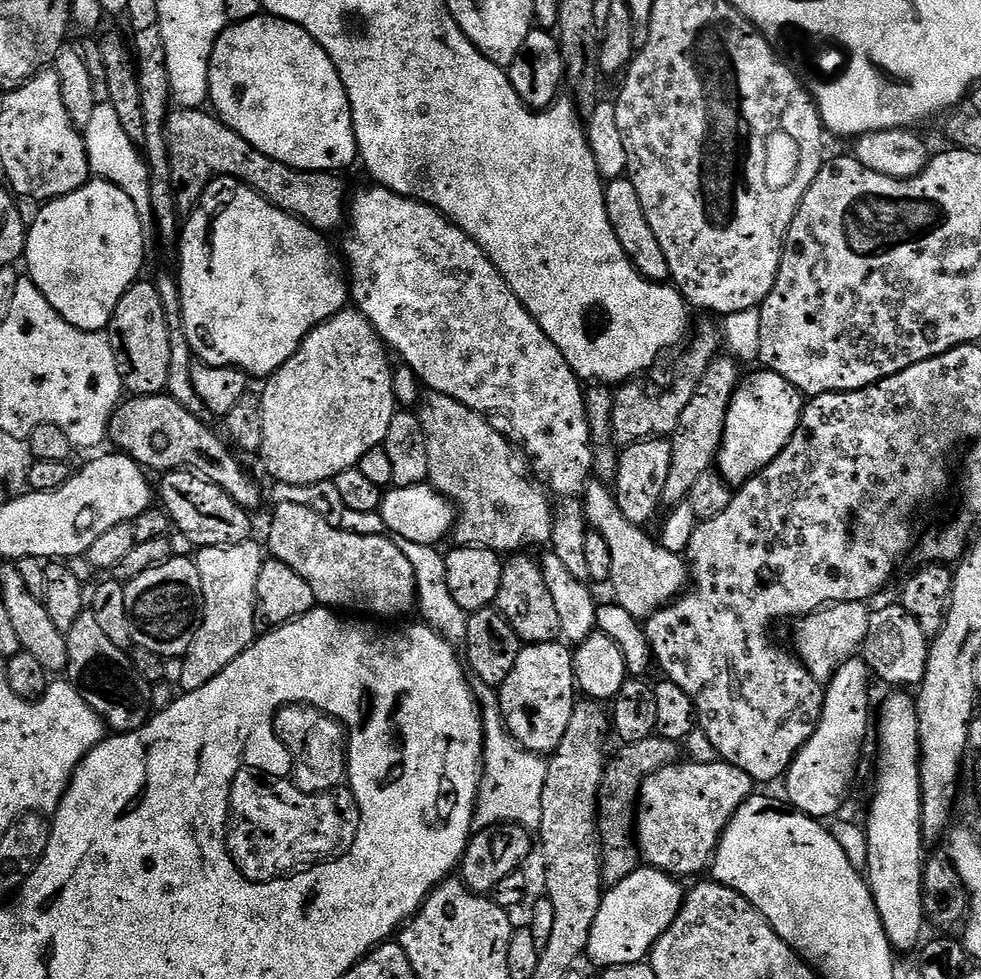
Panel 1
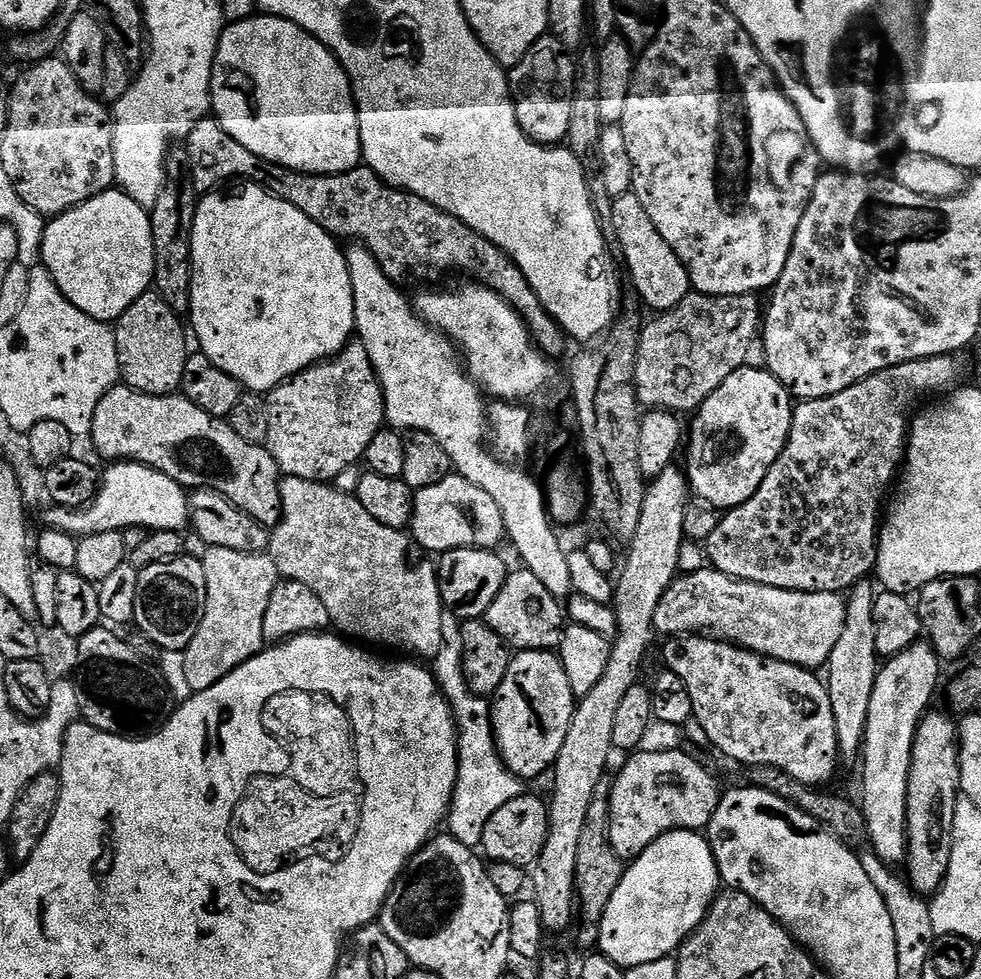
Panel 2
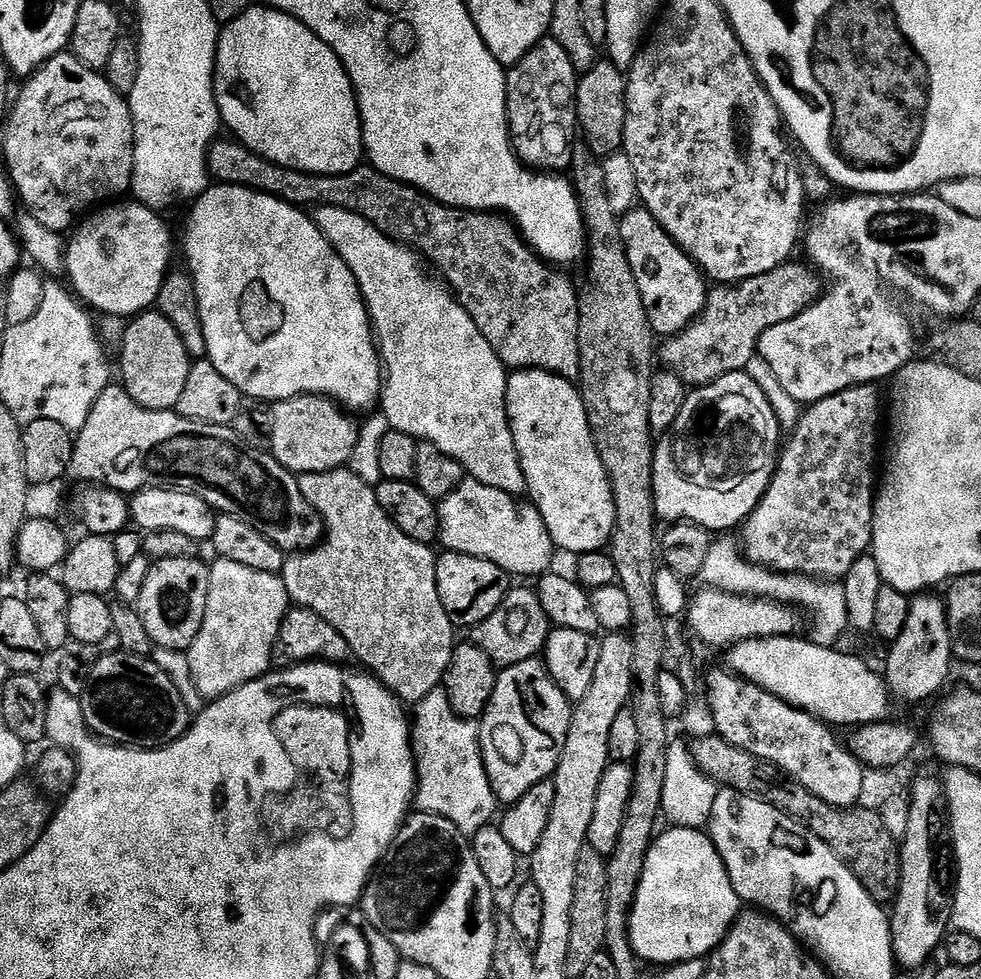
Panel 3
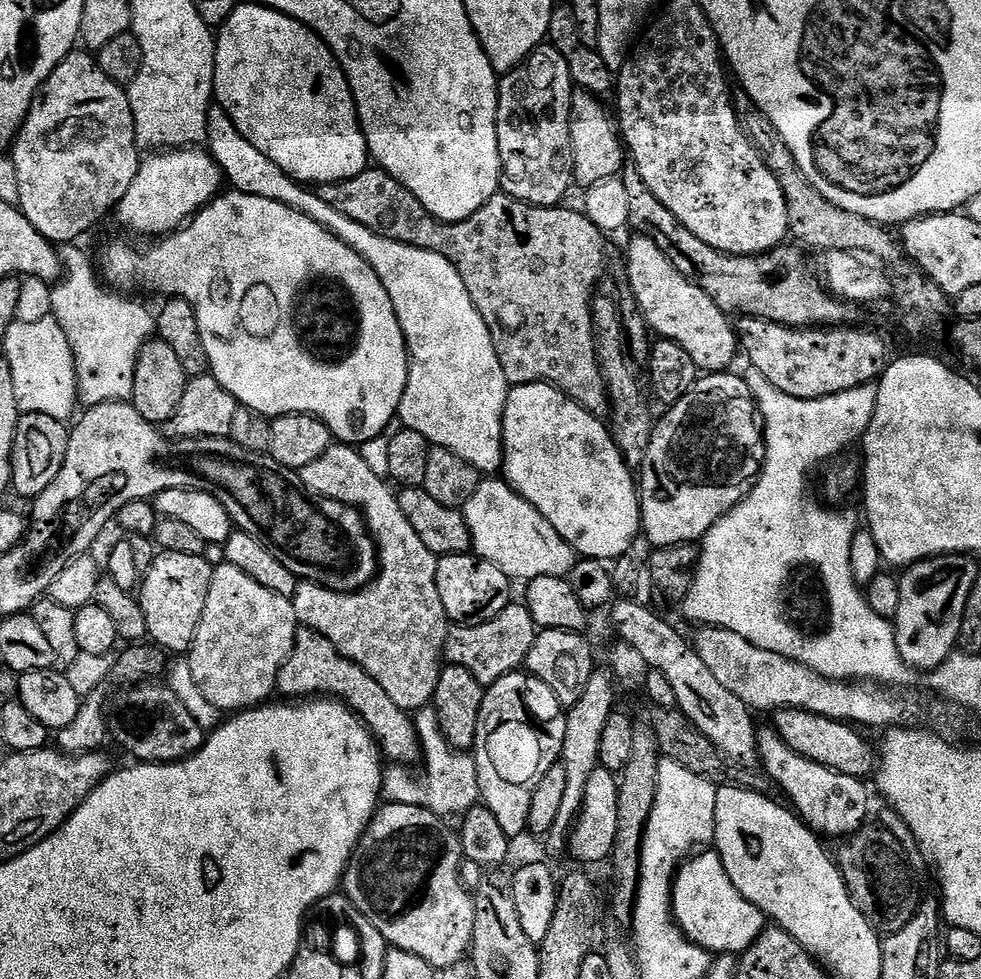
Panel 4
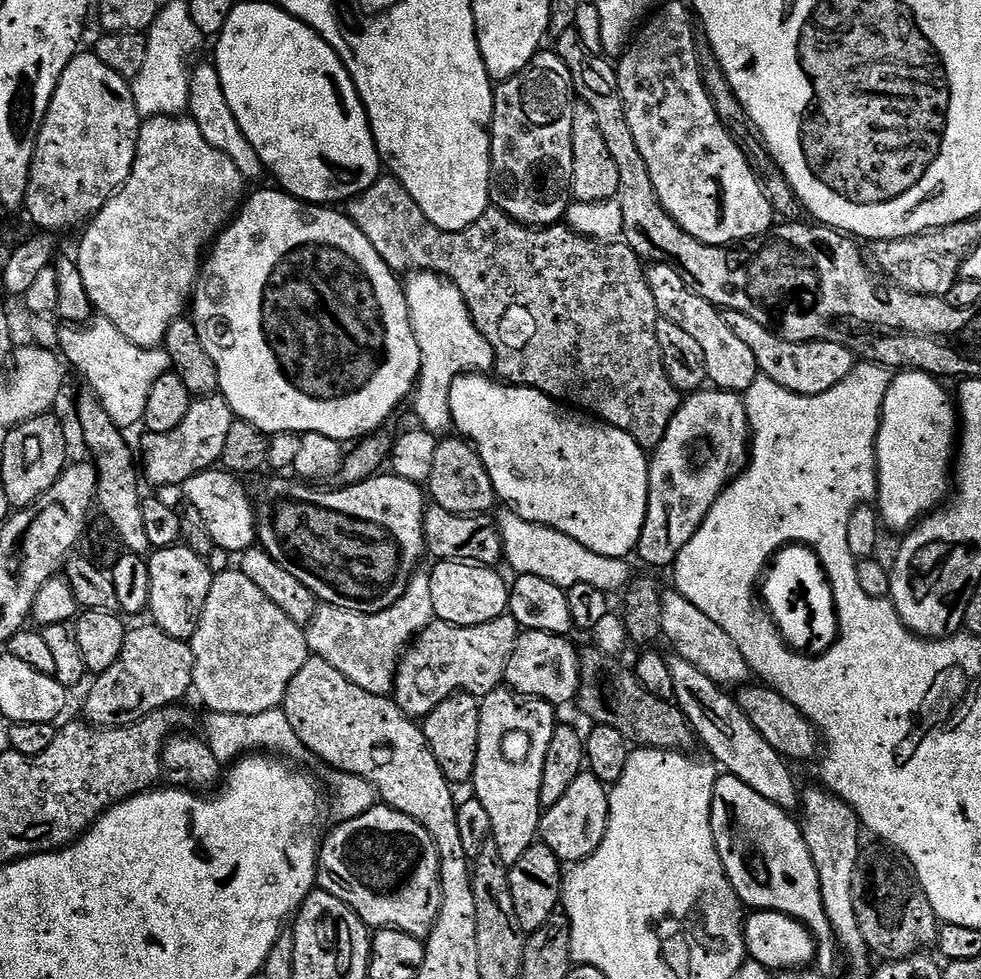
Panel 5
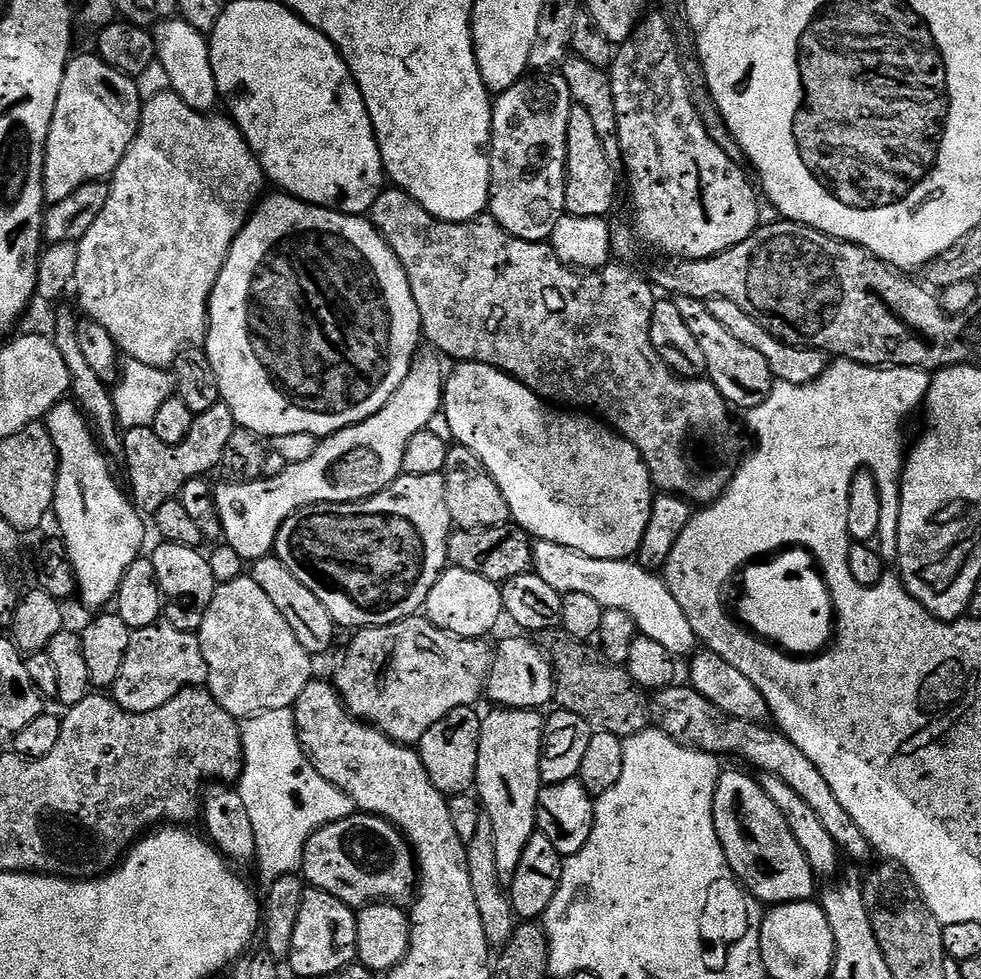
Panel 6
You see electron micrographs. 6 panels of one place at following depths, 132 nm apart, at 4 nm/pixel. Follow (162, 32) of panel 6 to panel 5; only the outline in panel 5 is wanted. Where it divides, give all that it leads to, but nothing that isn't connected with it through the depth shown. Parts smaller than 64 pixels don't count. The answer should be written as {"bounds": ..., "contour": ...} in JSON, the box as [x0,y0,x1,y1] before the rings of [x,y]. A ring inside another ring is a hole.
{"bounds":[187,63,265,182],"contour":[[[215,63],[198,64],[191,69],[188,77],[190,94],[188,95],[187,115],[198,126],[198,130],[202,130],[202,138],[206,138],[206,142],[210,142],[214,150],[222,150],[222,154],[226,154],[226,158],[230,158],[230,162],[238,166],[245,181],[252,182],[260,175],[265,175],[265,166],[258,158],[254,146],[250,146],[248,139],[242,134],[234,118],[234,110],[230,110],[230,102],[226,102],[226,94],[222,90],[222,78],[218,78]]]}

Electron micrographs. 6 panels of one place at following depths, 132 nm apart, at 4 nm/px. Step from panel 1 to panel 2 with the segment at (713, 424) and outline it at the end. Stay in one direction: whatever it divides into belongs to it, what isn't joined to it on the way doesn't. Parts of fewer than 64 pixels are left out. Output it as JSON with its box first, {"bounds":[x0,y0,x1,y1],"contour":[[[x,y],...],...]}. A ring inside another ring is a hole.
{"bounds":[530,467,689,934],"contour":[[[683,467],[662,470],[662,474],[651,477],[645,487],[642,518],[638,518],[638,530],[627,545],[628,557],[625,560],[623,557],[622,567],[614,580],[616,638],[611,641],[610,662],[606,662],[606,670],[598,686],[594,686],[590,694],[579,697],[570,730],[566,730],[566,742],[562,742],[562,750],[550,772],[552,800],[548,804],[548,837],[530,872],[530,892],[532,888],[531,895],[542,914],[542,926],[548,934],[566,931],[572,924],[572,916],[574,920],[576,863],[582,826],[586,826],[586,814],[594,798],[594,790],[598,790],[598,782],[605,779],[608,759],[614,756],[612,739],[618,706],[630,686],[641,683],[640,671],[644,668],[648,646],[654,637],[654,614],[658,610],[658,602],[662,602],[666,590],[680,572],[680,551],[685,542],[682,522],[686,519],[689,499],[688,477]]]}

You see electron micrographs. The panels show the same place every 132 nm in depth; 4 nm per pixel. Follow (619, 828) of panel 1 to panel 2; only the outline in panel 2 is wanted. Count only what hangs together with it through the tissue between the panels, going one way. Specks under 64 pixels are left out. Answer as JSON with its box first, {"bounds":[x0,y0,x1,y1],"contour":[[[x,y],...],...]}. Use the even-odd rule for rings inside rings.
{"bounds":[576,779,625,950],"contour":[[[607,779],[598,782],[598,790],[594,790],[594,798],[590,802],[590,810],[586,814],[586,826],[582,826],[582,834],[578,841],[578,862],[576,863],[576,900],[578,916],[584,919],[580,928],[580,944],[584,950],[597,947],[600,939],[600,923],[606,906],[610,906],[610,898],[614,898],[614,890],[618,890],[618,882],[624,877],[625,861],[614,854],[608,837],[608,795],[612,793],[611,783]]]}

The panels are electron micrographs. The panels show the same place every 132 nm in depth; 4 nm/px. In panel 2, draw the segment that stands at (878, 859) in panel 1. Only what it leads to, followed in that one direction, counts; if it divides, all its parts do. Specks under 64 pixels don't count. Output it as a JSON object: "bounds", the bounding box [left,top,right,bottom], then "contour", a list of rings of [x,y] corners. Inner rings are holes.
{"bounds":[862,642,942,866],"contour":[[[927,642],[910,645],[905,652],[891,657],[888,664],[879,669],[874,682],[874,690],[870,694],[870,710],[864,731],[862,745],[862,761],[864,760],[864,823],[867,839],[872,839],[870,848],[878,858],[889,866],[903,865],[908,854],[908,827],[906,826],[906,786],[910,778],[910,762],[912,761],[912,743],[916,728],[921,718],[929,711],[928,703],[936,692],[936,683],[940,680],[942,661]]]}

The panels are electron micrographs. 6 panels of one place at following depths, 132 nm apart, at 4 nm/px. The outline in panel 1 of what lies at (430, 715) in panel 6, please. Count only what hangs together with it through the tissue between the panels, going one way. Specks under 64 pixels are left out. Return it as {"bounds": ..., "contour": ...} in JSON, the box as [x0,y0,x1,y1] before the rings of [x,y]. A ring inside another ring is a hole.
{"bounds":[494,554,562,645],"contour":[[[512,554],[507,557],[494,607],[506,618],[506,622],[510,622],[510,626],[514,626],[525,645],[551,644],[561,639],[562,622],[558,619],[554,598],[550,598],[541,561],[531,560],[524,555],[528,554]]]}

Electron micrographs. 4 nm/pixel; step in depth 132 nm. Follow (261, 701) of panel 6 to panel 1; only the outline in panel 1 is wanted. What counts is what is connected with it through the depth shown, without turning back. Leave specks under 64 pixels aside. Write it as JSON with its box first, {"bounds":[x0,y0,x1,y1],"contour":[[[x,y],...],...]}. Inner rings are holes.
{"bounds":[180,538,266,692],"contour":[[[249,538],[243,544],[202,548],[195,553],[198,574],[202,578],[204,623],[201,624],[190,650],[184,653],[180,668],[180,684],[184,692],[206,686],[210,678],[222,674],[234,658],[241,656],[258,636],[256,627],[256,591],[258,576],[266,559],[263,547]]]}

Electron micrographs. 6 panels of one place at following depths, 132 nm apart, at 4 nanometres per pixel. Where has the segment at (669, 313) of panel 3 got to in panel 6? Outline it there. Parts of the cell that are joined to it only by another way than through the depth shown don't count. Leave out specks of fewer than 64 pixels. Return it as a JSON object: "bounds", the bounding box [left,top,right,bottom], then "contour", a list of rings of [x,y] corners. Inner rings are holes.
{"bounds":[675,296,774,410],"contour":[[[689,296],[675,297],[676,305],[686,322],[686,327],[694,333],[694,338],[702,346],[702,354],[706,354],[706,366],[708,367],[707,379],[718,389],[729,405],[736,404],[743,410],[751,410],[758,407],[772,392],[774,377],[770,366],[766,366],[766,358],[758,354],[758,350],[750,350],[746,342],[738,342],[730,330],[710,318],[710,310],[703,300],[695,300]]]}

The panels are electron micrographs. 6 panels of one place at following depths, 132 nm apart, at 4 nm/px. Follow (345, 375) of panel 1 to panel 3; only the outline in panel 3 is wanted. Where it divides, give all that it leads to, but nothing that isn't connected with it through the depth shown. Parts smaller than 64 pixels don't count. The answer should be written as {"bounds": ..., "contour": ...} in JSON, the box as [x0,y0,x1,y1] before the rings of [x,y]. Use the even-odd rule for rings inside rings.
{"bounds":[268,396,359,474],"contour":[[[295,396],[289,400],[277,400],[271,408],[272,413],[268,416],[268,440],[272,443],[270,455],[285,470],[293,474],[329,472],[349,463],[359,438],[358,424],[351,420],[353,417],[335,400],[327,396]]]}

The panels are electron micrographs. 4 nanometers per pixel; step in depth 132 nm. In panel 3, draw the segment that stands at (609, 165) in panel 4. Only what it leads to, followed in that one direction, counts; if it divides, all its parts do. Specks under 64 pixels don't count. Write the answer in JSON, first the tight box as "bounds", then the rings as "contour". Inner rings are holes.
{"bounds":[576,58,628,158],"contour":[[[607,58],[595,63],[579,77],[576,86],[576,119],[583,139],[595,156],[607,158],[621,151],[626,126],[624,91],[628,85],[625,73]]]}

